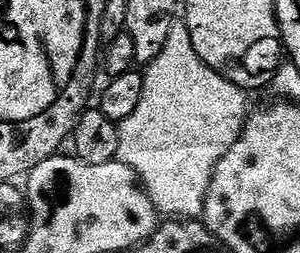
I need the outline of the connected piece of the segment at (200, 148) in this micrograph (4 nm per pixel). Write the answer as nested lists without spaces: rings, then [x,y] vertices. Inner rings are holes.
[[[176,22],[173,30],[169,30],[169,38],[161,54],[157,54],[157,58],[146,65],[143,72],[143,93],[141,102],[137,102],[137,110],[133,110],[133,114],[129,114],[129,118],[119,124],[117,158],[139,175],[149,198],[164,217],[185,220],[202,217],[213,170],[217,162],[225,158],[229,146],[237,142],[247,125],[247,96],[248,93],[227,79],[222,71],[210,68],[199,57],[197,50],[193,50],[191,45],[186,23]]]

